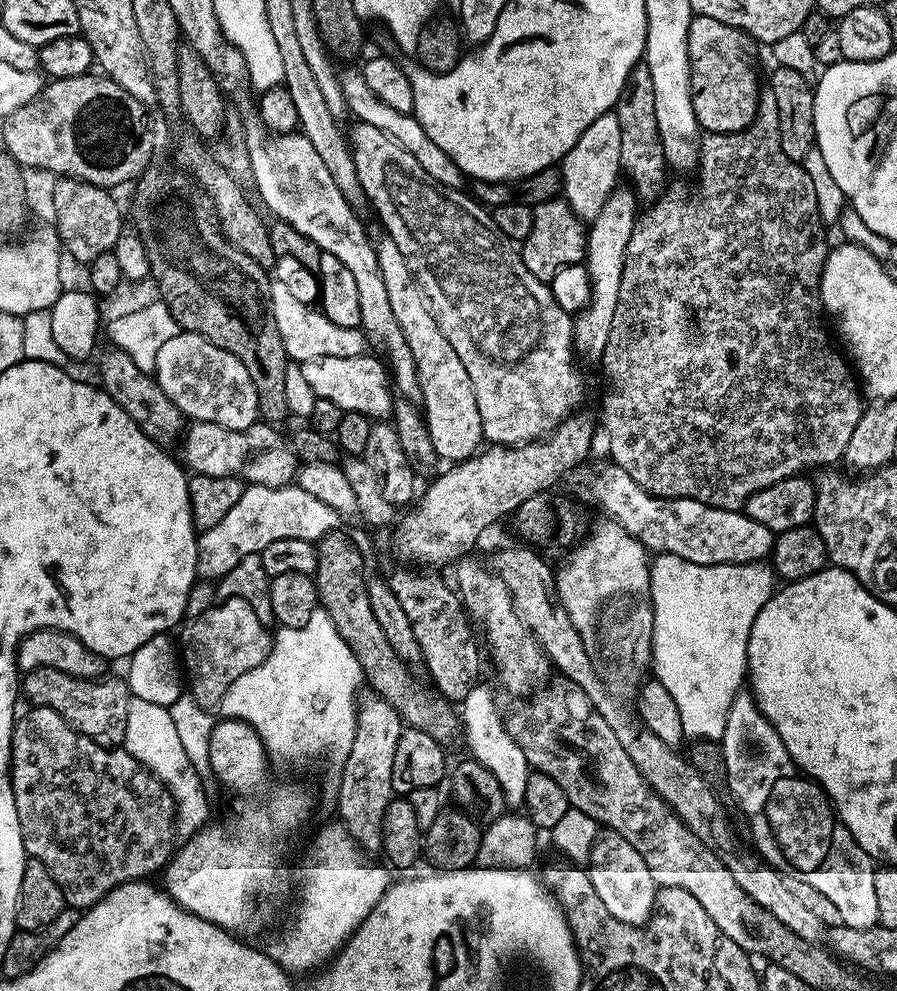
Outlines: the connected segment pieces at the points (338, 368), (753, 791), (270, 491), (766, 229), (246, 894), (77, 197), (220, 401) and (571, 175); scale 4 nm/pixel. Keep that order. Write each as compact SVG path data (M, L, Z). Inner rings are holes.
M371 354L354 358L310 358L300 364L300 369L317 400L329 400L344 413L357 412L376 422L384 422L391 417L394 394L381 359L375 360Z
M741 690L734 698L734 702L730 702L730 710L726 714L726 730L724 731L722 747L724 761L728 767L727 791L733 792L740 799L740 808L748 815L748 824L752 827L753 838L756 839L755 851L767 863L773 864L775 860L780 860L780 852L768 852L768 848L776 848L776 844L772 844L772 840L768 840L768 824L764 824L764 816L760 816L760 808L764 808L764 792L768 792L768 788L772 788L772 776L778 778L776 772L770 772L770 764L780 764L778 760L786 760L786 758L790 758L790 754L778 734L778 730L774 730L772 723L760 713L760 708L756 705L756 699L747 691Z
M295 483L283 484L280 488L271 488L254 484L245 487L242 498L227 512L222 522L210 526L210 530L200 532L198 546L197 577L208 582L223 578L246 554L261 552L270 542L279 542L281 538L302 538L318 542L327 532L337 531L341 527L342 517L325 502L314 498Z
M764 90L760 92L760 101L758 102L758 110L754 114L754 122L750 122L750 126L746 130L741 132L710 132L701 135L700 159L698 161L699 172L700 197L693 202L692 208L688 205L686 197L665 194L651 206L645 207L648 208L645 212L643 209L639 213L634 230L630 234L630 246L626 246L626 258L622 266L622 286L618 294L618 310L614 310L614 326L610 326L610 342L606 342L606 350L602 357L604 368L608 371L609 378L612 379L612 393L609 394L608 401L604 404L602 436L604 432L605 438L608 439L608 452L612 455L609 456L611 463L617 464L622 470L626 470L626 474L630 474L630 478L634 478L634 482L638 482L638 486L645 488L651 496L668 496L671 500L690 498L694 502L702 502L711 508L721 508L722 510L734 512L743 509L749 498L754 494L758 494L758 490L766 490L766 486L774 486L786 478L808 470L804 468L820 470L825 466L835 465L832 464L835 460L837 462L843 461L846 446L850 443L850 437L854 434L854 426L858 426L858 418L862 411L862 403L860 404L862 392L858 387L857 377L854 375L849 361L843 355L840 357L832 349L832 344L828 341L828 332L824 329L825 321L822 319L820 306L820 275L824 269L824 260L830 251L830 243L828 244L827 238L824 237L826 225L818 214L818 198L814 194L814 185L810 183L810 174L806 174L803 163L786 158L786 154L782 154L782 142L778 134L778 102L774 102L772 91ZM695 300L698 307L704 308L700 312L700 340L698 337L692 336L692 312L688 309Z
M220 718L213 723L212 733L210 734L210 755L212 758L212 772L215 783L220 783L222 787L229 788L236 797L232 800L232 813L228 816L228 821L225 824L209 823L207 826L200 829L199 832L194 833L188 839L183 841L184 844L175 851L172 859L164 865L162 869L162 887L167 892L168 897L174 901L178 906L182 906L190 914L194 914L198 918L202 918L211 924L217 924L220 928L227 928L233 934L244 934L247 928L256 928L268 916L268 911L271 910L272 904L268 900L272 900L275 896L280 896L288 888L288 872L283 868L284 851L288 848L287 836L292 836L308 819L312 816L312 798L308 791L290 784L284 780L281 784L275 784L274 781L268 777L268 764L270 765L270 757L268 751L264 748L264 743L260 741L260 735L255 732L250 725L244 720L229 720L227 718Z
M60 178L52 188L52 216L63 251L68 252L83 266L91 265L102 254L113 251L126 220L120 217L113 193L81 180Z
M180 330L163 343L158 350L154 375L158 386L189 421L214 422L230 430L246 430L257 423L258 390L254 390L246 366L234 354L198 334Z
M615 111L602 114L602 118L594 118L590 126L578 138L578 142L567 152L559 165L562 199L572 215L581 222L591 222L602 206L606 206L606 198L610 198L613 189L618 186L616 179L621 179L622 169L622 126L618 126Z

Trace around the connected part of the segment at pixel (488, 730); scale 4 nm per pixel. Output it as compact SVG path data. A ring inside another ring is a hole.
M477 686L466 694L462 701L462 736L468 739L471 759L477 760L494 778L498 778L498 786L502 786L504 803L509 809L516 810L523 805L526 794L526 778L530 771L527 755L519 748L518 743L507 732L502 709L496 705L492 692L485 686Z

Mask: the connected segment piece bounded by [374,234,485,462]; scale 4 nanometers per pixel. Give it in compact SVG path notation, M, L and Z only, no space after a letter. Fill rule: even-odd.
M381 235L380 241L375 241L376 261L382 274L382 286L386 286L386 298L390 301L390 310L394 312L394 318L406 338L406 346L410 346L410 354L414 356L414 366L420 383L419 403L422 405L424 424L428 427L430 442L434 442L434 450L437 457L444 462L459 462L468 460L477 455L485 443L482 430L482 414L478 414L478 402L474 398L474 390L470 386L470 374L466 374L466 366L462 366L462 358L454 354L454 346L446 342L446 334L438 326L424 291L418 286L418 282L412 276L412 271L406 266L406 258L402 258L402 250L394 246L394 242L387 236Z

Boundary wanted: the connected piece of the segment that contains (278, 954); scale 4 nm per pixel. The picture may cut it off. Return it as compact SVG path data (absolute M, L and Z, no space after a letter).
M335 823L326 825L317 834L312 849L305 854L300 868L300 905L296 917L270 947L274 962L289 974L311 973L327 964L356 931L356 925L374 910L390 883L389 869L383 863L371 864L343 823Z

